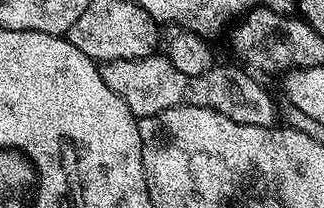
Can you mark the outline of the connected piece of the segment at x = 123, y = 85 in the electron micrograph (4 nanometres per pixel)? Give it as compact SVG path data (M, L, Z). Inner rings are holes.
M155 53L143 59L104 63L100 70L104 85L108 85L136 117L155 115L173 107L203 107L244 125L275 126L273 97L253 79L255 76L249 70L238 67L215 65L208 73L200 73L200 77L188 77L188 73L180 73L165 54Z

